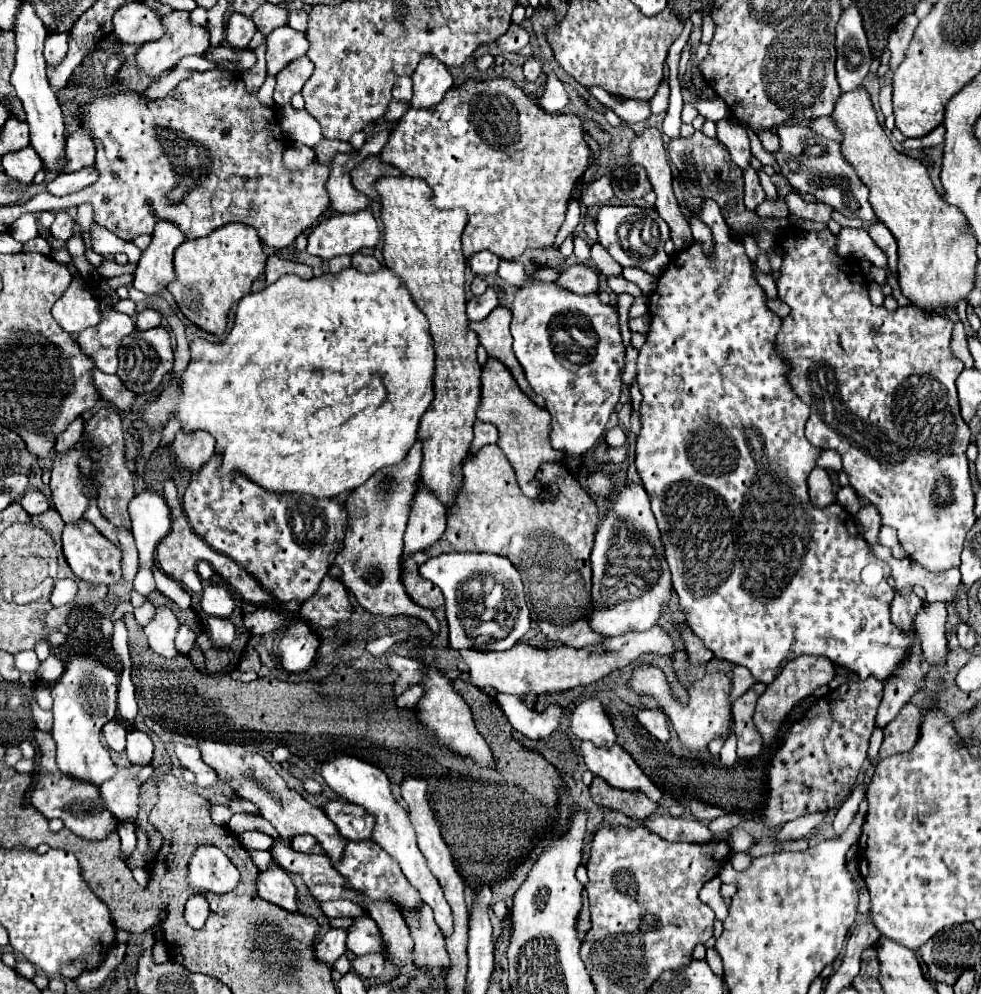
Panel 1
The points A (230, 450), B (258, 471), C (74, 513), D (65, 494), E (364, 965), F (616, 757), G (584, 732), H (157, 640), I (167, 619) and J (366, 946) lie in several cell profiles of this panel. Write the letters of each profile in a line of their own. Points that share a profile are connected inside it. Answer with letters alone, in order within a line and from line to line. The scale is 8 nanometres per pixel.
A B
C D
E
F
G
H I
J

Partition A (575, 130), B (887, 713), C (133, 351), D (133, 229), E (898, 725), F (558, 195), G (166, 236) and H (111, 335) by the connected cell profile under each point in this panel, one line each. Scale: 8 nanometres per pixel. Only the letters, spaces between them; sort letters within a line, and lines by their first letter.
A F
B
C
D
E
G
H

